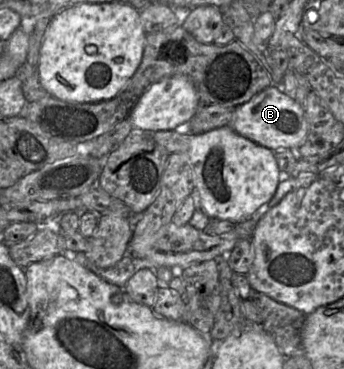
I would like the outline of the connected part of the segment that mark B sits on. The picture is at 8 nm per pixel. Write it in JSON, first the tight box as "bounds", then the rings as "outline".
{"bounds":[230,85,309,151],"outline":[[[275,85],[237,106],[230,126],[239,135],[272,151],[297,150],[305,142],[309,129],[304,107]]]}

